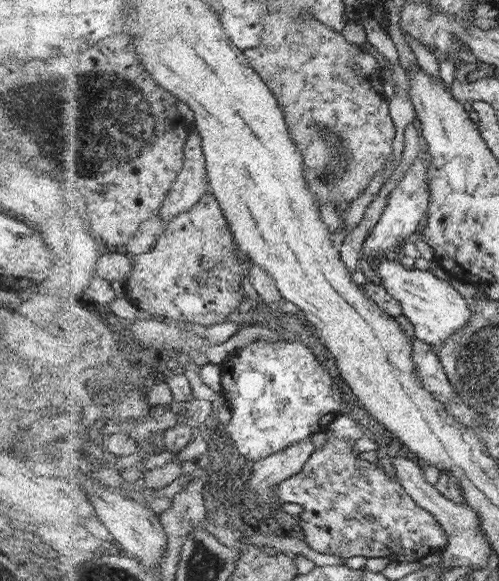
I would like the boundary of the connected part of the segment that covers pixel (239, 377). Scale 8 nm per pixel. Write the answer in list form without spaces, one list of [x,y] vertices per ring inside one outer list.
[[[264,337],[253,342],[252,344],[235,351],[229,355],[226,361],[222,364],[222,386],[225,398],[229,407],[233,411],[233,418],[226,425],[230,437],[233,439],[238,451],[240,451],[240,458],[250,462],[257,462],[261,459],[266,459],[270,456],[277,456],[279,452],[288,449],[291,445],[298,443],[302,440],[311,438],[314,433],[322,433],[328,429],[331,421],[341,415],[341,403],[343,402],[342,392],[338,390],[339,383],[336,379],[330,377],[326,369],[322,368],[314,355],[314,351],[310,346],[298,341],[292,341],[288,338],[280,340],[279,342],[270,342],[265,340]]]

